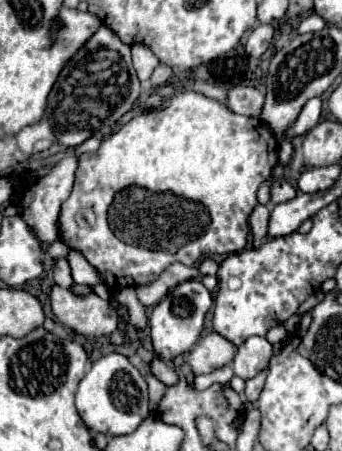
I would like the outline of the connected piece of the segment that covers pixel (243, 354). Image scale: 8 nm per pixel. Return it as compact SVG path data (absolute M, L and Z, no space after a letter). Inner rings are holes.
M248 337L236 351L232 369L242 379L256 377L270 361L272 357L272 345L264 337Z

